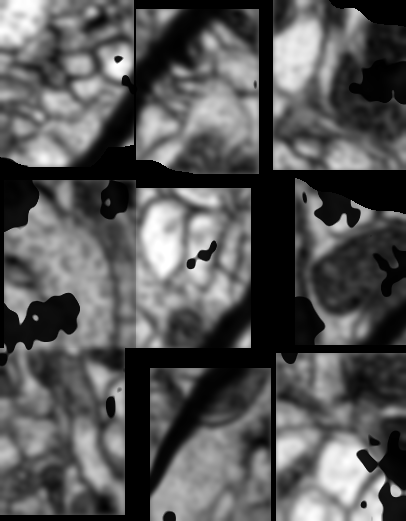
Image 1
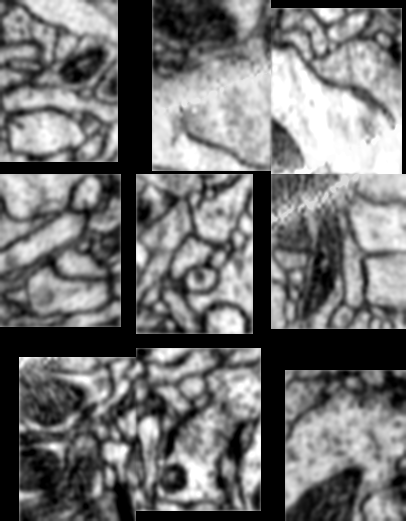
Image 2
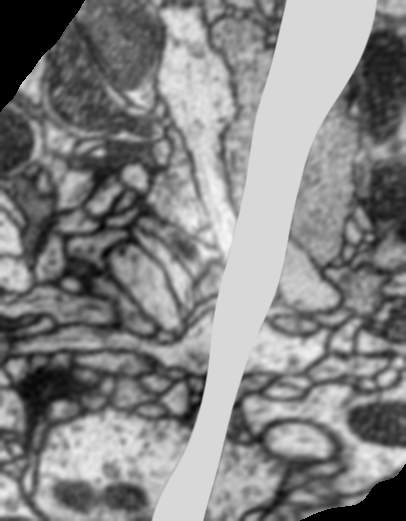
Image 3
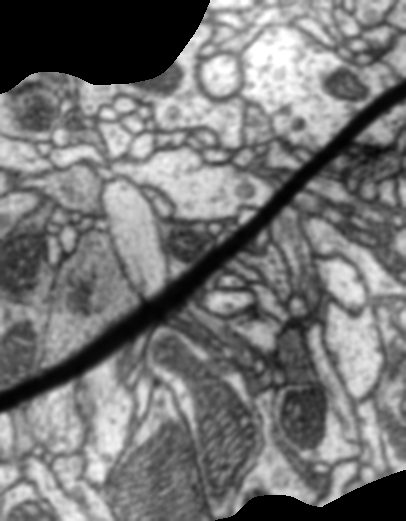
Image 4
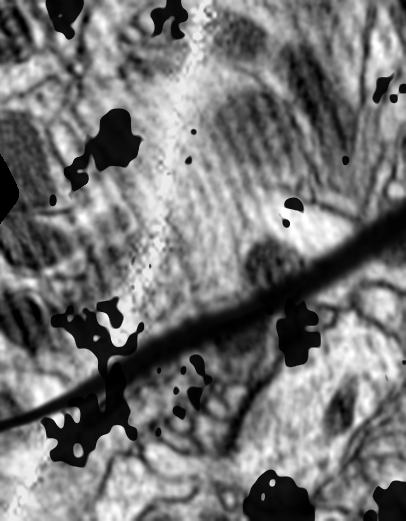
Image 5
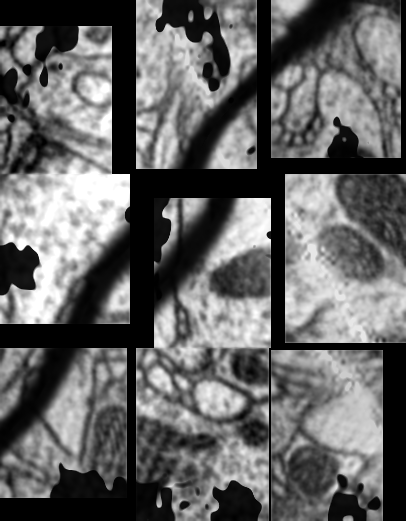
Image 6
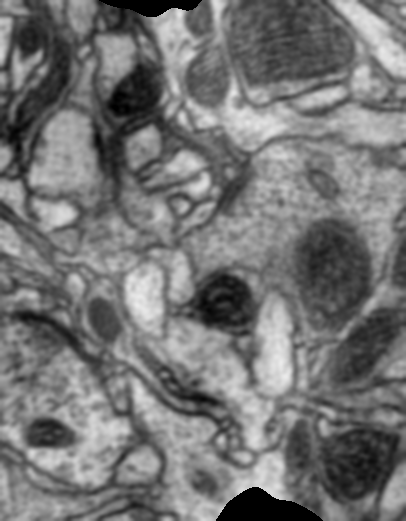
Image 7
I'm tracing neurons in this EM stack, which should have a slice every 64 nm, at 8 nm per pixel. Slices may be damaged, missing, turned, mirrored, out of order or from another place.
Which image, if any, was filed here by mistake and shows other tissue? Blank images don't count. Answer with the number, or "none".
6

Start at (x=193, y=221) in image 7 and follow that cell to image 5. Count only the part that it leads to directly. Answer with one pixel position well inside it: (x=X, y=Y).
(x=174, y=268)

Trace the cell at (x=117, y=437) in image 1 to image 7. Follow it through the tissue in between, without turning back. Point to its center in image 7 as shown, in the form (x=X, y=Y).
(x=48, y=216)

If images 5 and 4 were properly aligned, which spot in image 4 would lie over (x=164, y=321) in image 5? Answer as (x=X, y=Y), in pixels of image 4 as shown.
(x=240, y=272)

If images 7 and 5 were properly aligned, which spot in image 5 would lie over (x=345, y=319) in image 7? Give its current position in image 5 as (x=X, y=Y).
(x=293, y=124)

